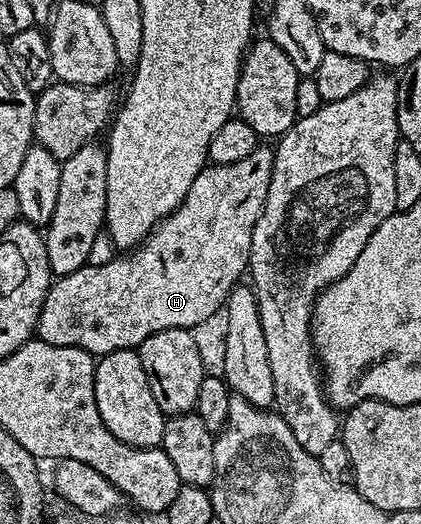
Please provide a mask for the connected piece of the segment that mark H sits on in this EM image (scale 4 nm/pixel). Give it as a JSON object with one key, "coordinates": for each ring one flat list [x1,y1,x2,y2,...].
{"coordinates":[[260,145,252,153,248,153,248,157,243,157,241,161,232,161,232,165,220,165,219,163,210,163,209,165,203,167,201,173,196,177,196,181,192,181,192,189,188,189,188,197,184,197,184,201,177,207,174,212,169,215,168,218,162,220,157,227,151,231,150,236,148,236,143,243,139,243,137,247,133,248,125,257,118,257,122,259,110,259,107,263,102,263,99,267,94,267,95,265,87,265,76,269,76,273,68,273,67,275,55,278,50,285,50,291,44,297,44,305,40,309,40,317,38,318,38,325,36,328,37,338,43,339,48,345,64,345,65,347,79,347,85,351,89,351,91,355,95,357,101,357,112,353,113,351,119,351,120,349,137,349,140,344,143,343,148,337,152,337,152,333,160,333,160,329,198,329,201,323,206,323,214,314,221,312,223,310,224,304,228,296,230,295,230,290,234,287,239,286,240,280,238,279,241,275,245,276,247,274,250,265,250,250,252,249,252,229,256,229,256,221,260,217,260,213,264,209,264,201,268,197,268,185,272,181,272,165,274,164,274,147,268,145]]}

